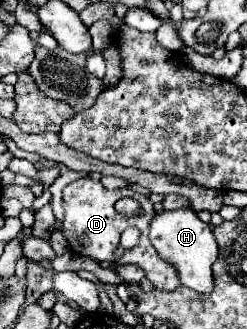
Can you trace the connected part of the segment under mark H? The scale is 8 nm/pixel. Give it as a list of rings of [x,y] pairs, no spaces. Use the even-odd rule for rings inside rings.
[[[180,208],[172,212],[164,210],[156,214],[150,224],[150,242],[156,248],[158,256],[174,266],[182,286],[198,294],[210,294],[214,290],[212,264],[218,258],[218,244],[212,236],[212,226],[202,222],[192,208]]]

